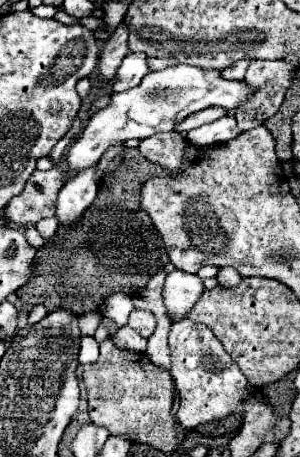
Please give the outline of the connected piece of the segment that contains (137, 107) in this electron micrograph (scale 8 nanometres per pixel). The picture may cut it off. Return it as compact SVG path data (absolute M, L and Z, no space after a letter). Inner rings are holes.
M141 52L127 54L127 58L117 70L115 84L113 84L115 92L111 94L111 102L95 116L91 116L85 130L73 140L73 144L65 154L67 172L71 176L95 166L103 156L103 152L113 144L121 144L131 138L143 140L157 132L171 132L189 114L197 110L203 110L207 106L239 108L239 104L249 102L255 94L255 90L247 82L226 80L219 70L203 70L189 64L177 64L159 72L149 72L149 74L145 72L149 72L145 54Z

